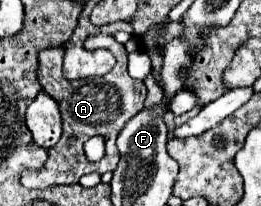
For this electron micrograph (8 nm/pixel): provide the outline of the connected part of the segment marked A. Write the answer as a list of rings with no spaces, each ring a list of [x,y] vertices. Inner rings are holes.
[[[98,34],[88,37],[84,42],[84,47],[89,51],[98,48],[111,50],[117,64],[105,76],[85,78],[85,80],[65,80],[61,74],[65,50],[47,48],[47,50],[39,52],[37,80],[39,80],[43,92],[49,94],[59,104],[59,110],[63,116],[63,136],[53,148],[49,148],[49,158],[41,170],[33,170],[33,172],[29,172],[29,176],[25,170],[21,172],[21,184],[25,188],[49,188],[49,186],[57,186],[57,184],[75,184],[75,182],[79,182],[79,178],[83,174],[89,174],[89,172],[99,172],[99,174],[113,172],[119,162],[119,150],[117,150],[115,140],[117,140],[119,132],[123,130],[123,126],[127,124],[127,120],[131,116],[135,116],[137,112],[141,112],[141,108],[143,108],[147,88],[141,80],[133,80],[129,76],[125,46],[119,44],[113,36]],[[91,136],[105,138],[105,156],[99,162],[89,162],[83,154],[83,144]]]

